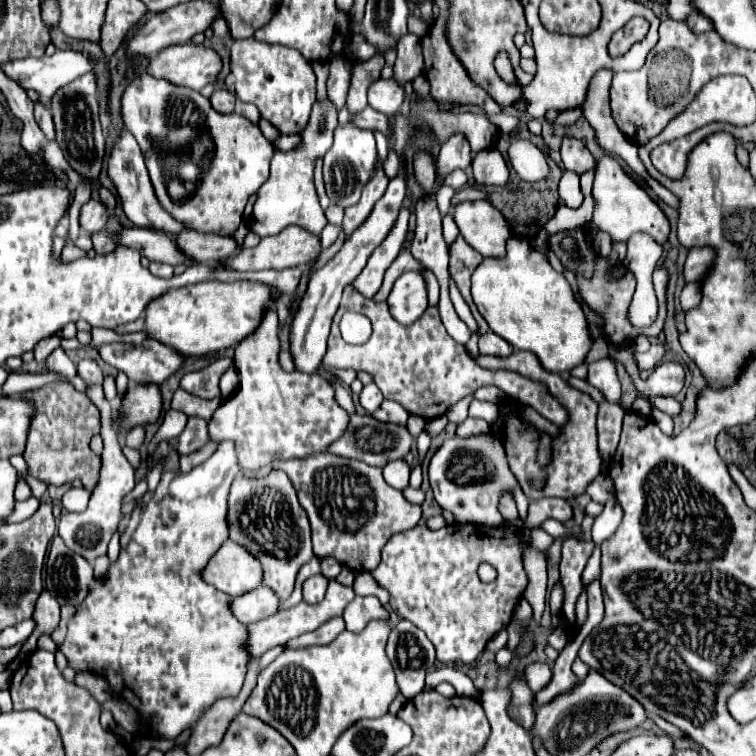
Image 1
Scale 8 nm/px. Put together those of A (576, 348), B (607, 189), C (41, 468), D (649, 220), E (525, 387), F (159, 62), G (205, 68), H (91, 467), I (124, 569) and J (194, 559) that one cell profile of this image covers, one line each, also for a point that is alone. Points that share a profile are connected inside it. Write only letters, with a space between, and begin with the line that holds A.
A
B D
C H
E
F G
I J

